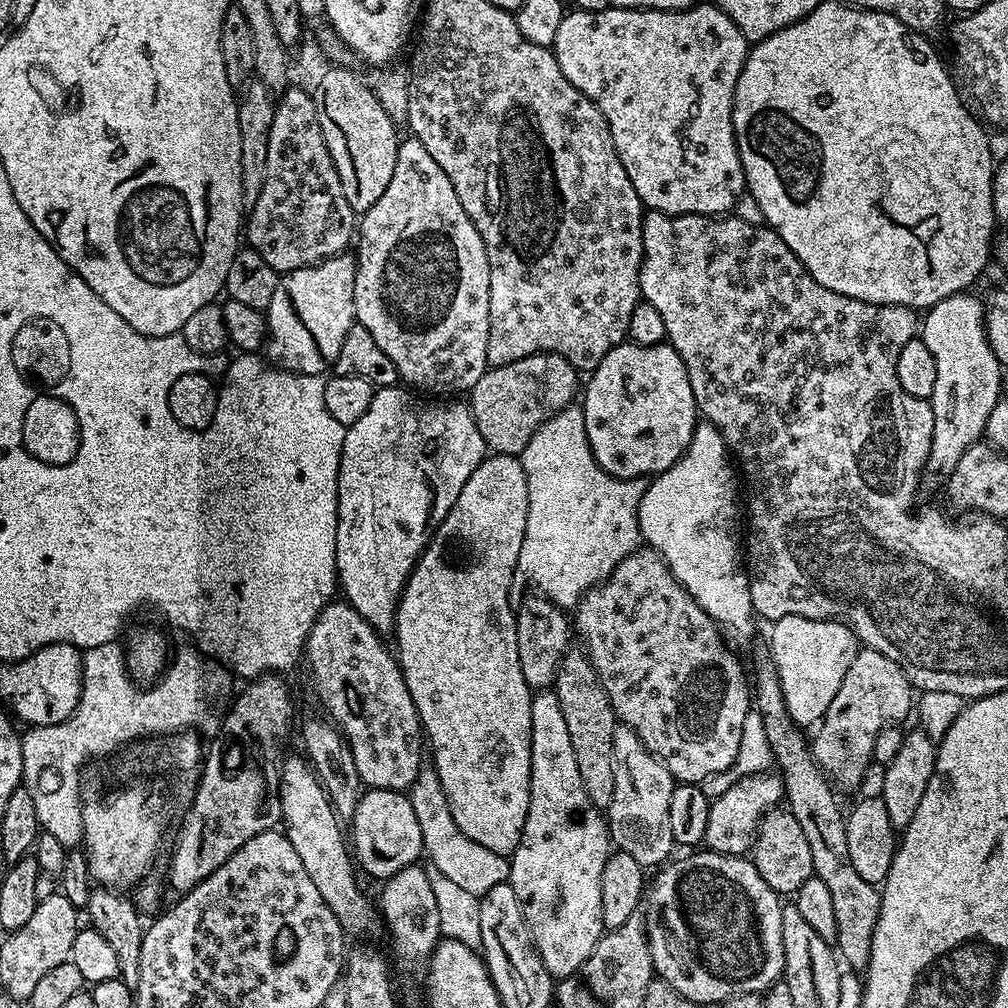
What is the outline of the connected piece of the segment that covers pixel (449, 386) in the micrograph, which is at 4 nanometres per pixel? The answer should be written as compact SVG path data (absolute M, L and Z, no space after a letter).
M407 139L399 141L394 178L390 178L386 194L358 220L358 243L354 248L356 323L370 330L370 338L394 362L405 385L424 394L467 393L489 369L486 338L490 330L490 266L486 246L474 222L462 210L446 170L430 158L422 142Z

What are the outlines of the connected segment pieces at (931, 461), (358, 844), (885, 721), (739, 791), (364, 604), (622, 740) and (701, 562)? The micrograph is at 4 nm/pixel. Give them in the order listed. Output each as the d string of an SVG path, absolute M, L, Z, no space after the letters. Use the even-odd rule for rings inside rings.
M973 294L951 296L927 309L922 316L922 339L927 349L934 356L934 367L938 374L934 377L934 390L930 403L934 410L934 434L930 442L930 454L924 464L923 479L932 484L943 485L948 475L958 466L958 458L970 445L983 437L986 418L990 418L990 410L1002 398L1000 392L1000 375L1002 369L998 358L994 358L994 350L990 350L988 335L984 329L984 303L981 297Z
M368 788L361 795L354 810L354 818L350 821L350 848L359 869L362 872L364 870L366 875L373 876L377 882L386 881L394 874L398 874L398 870L406 870L406 866L417 863L425 855L422 829L418 826L418 817L414 814L414 806L408 801L407 795L403 791Z
M861 647L850 662L850 670L846 670L846 678L842 678L842 686L838 686L838 694L834 694L834 702L815 729L816 737L811 737L812 757L837 789L856 788L863 782L868 764L873 763L874 738L883 728L904 722L900 720L906 719L913 708L914 689L902 666L878 650Z
M756 772L753 776L744 776L736 780L720 797L709 803L710 818L706 822L706 834L703 843L711 851L721 852L727 856L744 856L751 853L756 842L756 832L760 820L767 812L777 807L776 803L784 800L784 782L779 775L763 776Z
M404 386L390 388L376 388L372 394L370 410L358 418L358 422L347 425L340 459L340 473L338 474L338 526L336 527L336 571L338 573L338 588L343 599L352 605L375 632L391 633L396 626L396 607L400 596L404 592L406 582L414 570L416 560L428 547L428 539L436 533L436 527L450 514L450 506L458 502L458 494L462 494L462 486L466 486L466 478L474 474L474 470L484 461L486 449L482 434L478 434L478 426L472 417L471 407L464 404L443 404L440 398L421 398L415 391Z
M618 726L612 739L614 746L614 798L606 809L608 835L619 851L630 854L634 862L660 866L674 849L670 830L670 798L674 778L668 767L645 744L634 730Z
M707 422L697 423L694 434L690 438L690 446L684 451L682 458L678 458L678 462L674 462L674 466L670 466L666 471L653 475L650 483L645 487L640 509L638 510L638 526L640 527L641 541L663 558L666 566L672 571L678 583L690 593L694 598L694 602L698 602L698 606L702 606L702 610L706 610L706 614L710 614L710 618L718 625L720 631L723 632L724 639L728 641L729 645L740 649L746 647L751 642L752 635L756 632L757 621L754 619L752 610L746 556L742 551L742 488L741 485L740 488L736 485L736 476L738 480L738 472L734 467L733 457L729 453L728 443L724 441L722 434L713 424Z

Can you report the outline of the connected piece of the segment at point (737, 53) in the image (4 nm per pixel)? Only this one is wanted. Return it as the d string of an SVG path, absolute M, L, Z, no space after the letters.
M710 2L693 3L691 8L681 12L666 10L646 10L645 8L613 8L611 6L597 12L569 11L562 18L562 26L558 26L558 38L554 45L556 61L586 98L602 110L606 122L610 126L610 134L614 138L614 146L618 150L618 158L622 158L622 166L626 166L626 174L630 174L630 182L634 182L634 190L638 190L638 198L645 209L653 212L664 212L667 216L719 216L731 213L741 195L746 192L744 183L744 167L736 145L732 111L734 110L734 90L738 86L738 76L742 74L742 66L748 57L750 41L744 37L742 30L734 26L734 18L730 18L720 8Z

